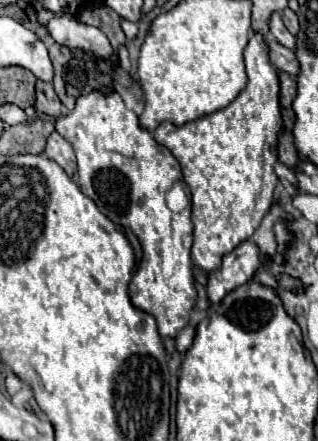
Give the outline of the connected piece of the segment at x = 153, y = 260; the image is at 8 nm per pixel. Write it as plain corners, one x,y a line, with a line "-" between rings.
116,90
110,94
90,92
88,96
80,96
70,114
56,118
54,128
72,144
76,152
80,190
86,196
90,196
100,208
100,212
104,212
112,222
124,228
130,228
142,244
142,260
128,288
132,304
156,318
158,330
162,336
174,338
188,324
188,316
196,302
192,258
190,258
190,246
192,246
190,210
192,208
190,199
184,191
188,192
188,184
184,182
178,160
168,148
158,144
146,128
140,126
138,116
130,108
126,108
122,96

